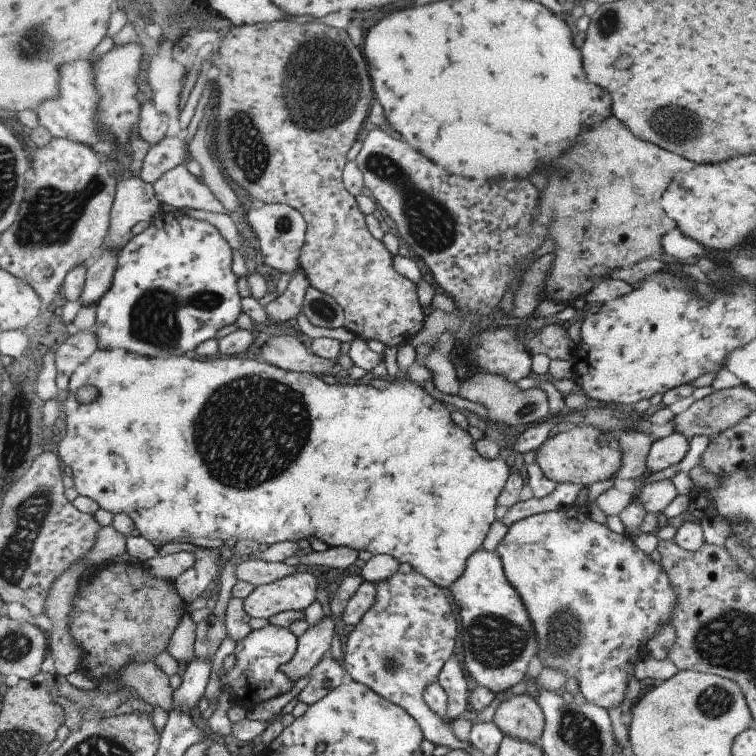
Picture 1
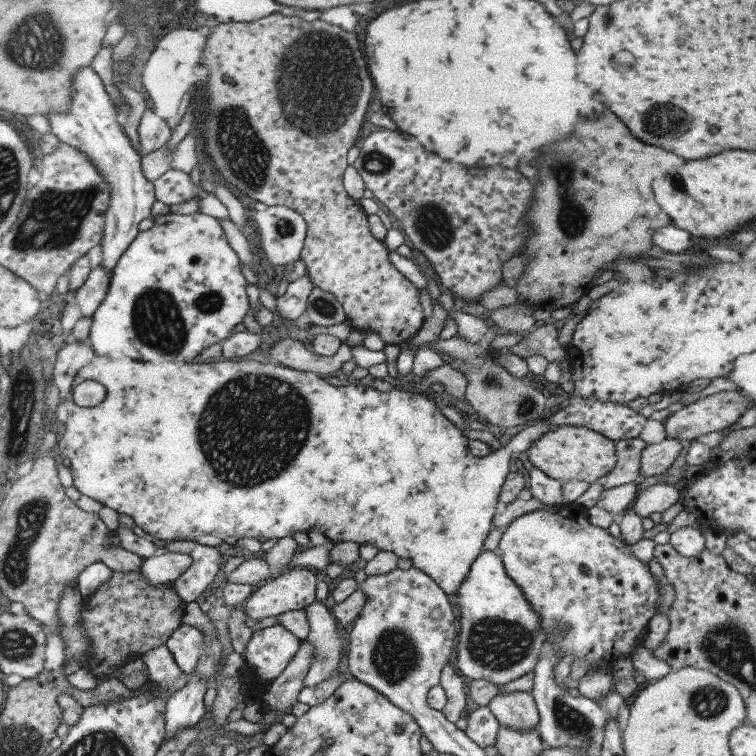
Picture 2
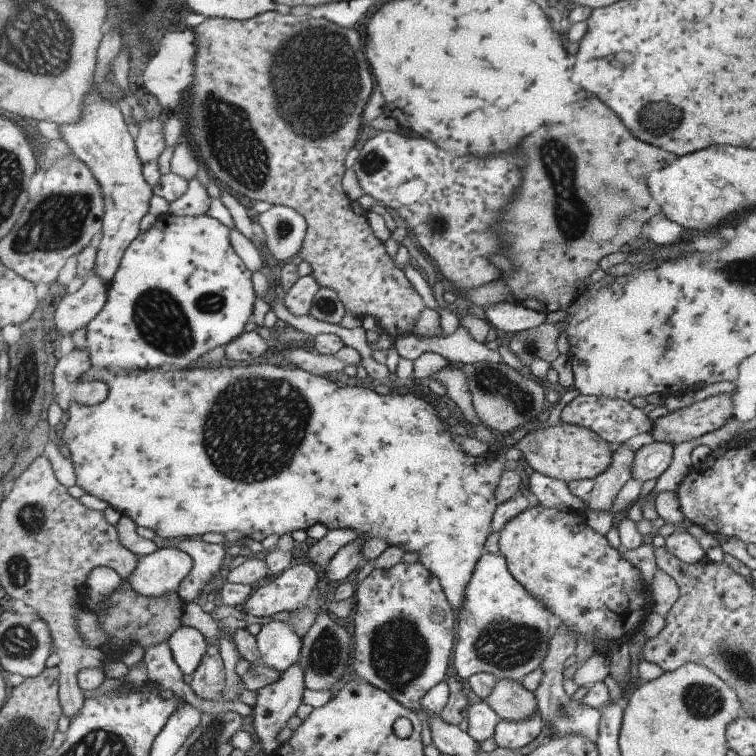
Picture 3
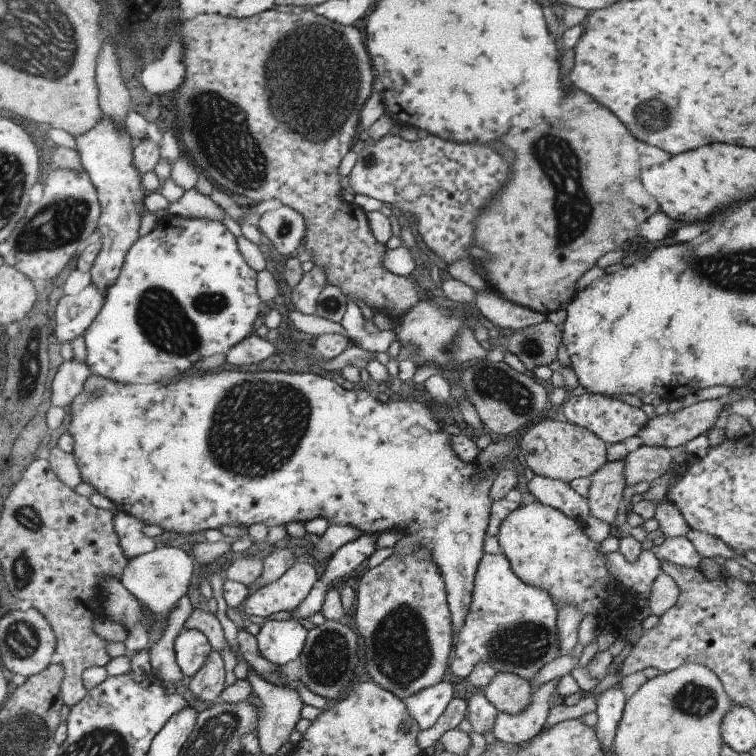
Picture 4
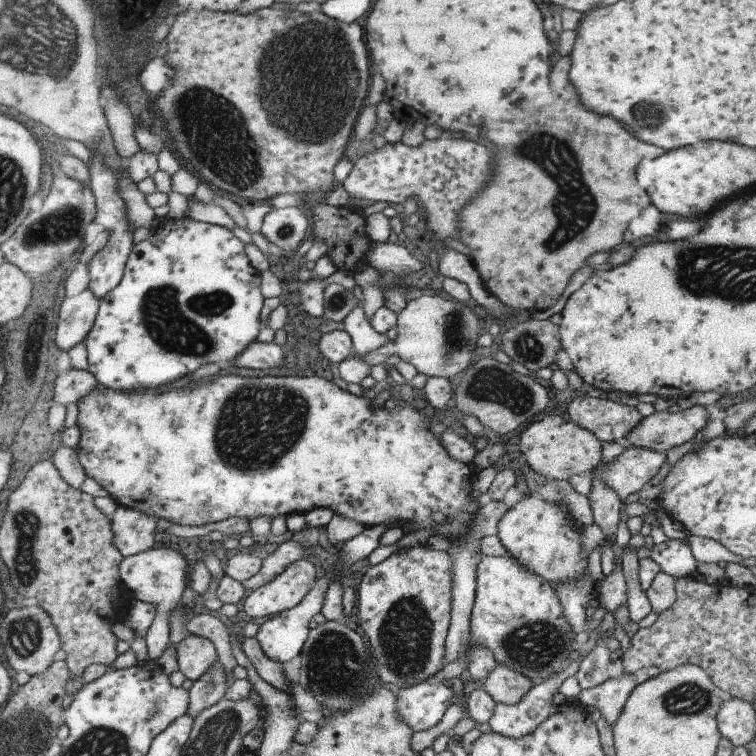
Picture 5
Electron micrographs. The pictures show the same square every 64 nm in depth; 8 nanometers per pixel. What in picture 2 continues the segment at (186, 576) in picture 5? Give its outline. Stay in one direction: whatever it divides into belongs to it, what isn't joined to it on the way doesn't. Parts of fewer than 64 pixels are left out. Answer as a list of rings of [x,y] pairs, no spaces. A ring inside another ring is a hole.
[[[164,550],[154,557],[144,560],[141,573],[155,586],[173,586],[175,580],[181,578],[191,566],[194,558],[187,553],[172,553]]]

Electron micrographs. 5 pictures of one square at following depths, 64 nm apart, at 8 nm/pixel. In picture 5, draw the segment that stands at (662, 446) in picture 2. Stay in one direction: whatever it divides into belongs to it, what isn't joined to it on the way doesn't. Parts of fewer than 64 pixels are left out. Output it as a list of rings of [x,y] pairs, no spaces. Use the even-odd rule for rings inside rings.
[[[641,447],[626,449],[609,464],[601,464],[595,471],[602,472],[606,483],[619,494],[621,501],[655,482],[667,470],[665,453]]]

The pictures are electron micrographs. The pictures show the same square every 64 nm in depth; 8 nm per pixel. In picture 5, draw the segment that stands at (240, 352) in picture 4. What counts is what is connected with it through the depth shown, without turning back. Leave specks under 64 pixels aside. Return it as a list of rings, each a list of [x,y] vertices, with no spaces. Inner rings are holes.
[[[253,341],[241,354],[236,356],[233,364],[237,367],[253,368],[253,370],[285,370],[283,364],[283,348],[274,343]]]

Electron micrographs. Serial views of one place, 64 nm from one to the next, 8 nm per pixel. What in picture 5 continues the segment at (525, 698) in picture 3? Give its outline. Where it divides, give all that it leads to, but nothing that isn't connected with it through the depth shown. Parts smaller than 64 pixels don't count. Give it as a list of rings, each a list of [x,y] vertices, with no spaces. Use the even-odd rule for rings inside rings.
[[[505,665],[498,667],[484,680],[483,688],[492,694],[497,704],[519,704],[530,693],[536,681]]]

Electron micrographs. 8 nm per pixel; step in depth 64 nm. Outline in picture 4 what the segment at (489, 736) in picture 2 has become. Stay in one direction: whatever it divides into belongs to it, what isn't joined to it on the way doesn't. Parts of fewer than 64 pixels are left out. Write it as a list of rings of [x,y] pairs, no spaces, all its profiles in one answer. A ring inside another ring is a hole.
[[[474,692],[468,696],[468,716],[466,727],[472,732],[485,734],[492,732],[496,725],[499,710],[487,700],[483,692]]]

